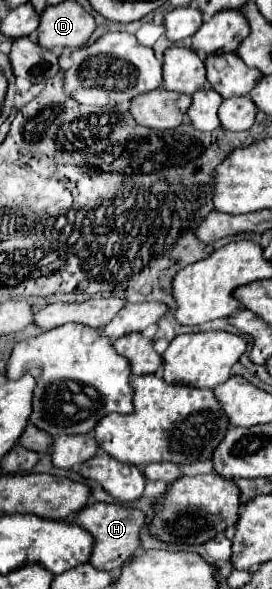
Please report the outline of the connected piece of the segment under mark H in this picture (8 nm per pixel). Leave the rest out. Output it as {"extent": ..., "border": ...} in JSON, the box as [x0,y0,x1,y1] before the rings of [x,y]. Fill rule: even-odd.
{"extent":[76,503,146,571],"border":[[[90,503],[84,511],[78,513],[76,523],[82,525],[86,531],[90,531],[90,535],[94,535],[94,539],[96,539],[96,547],[94,547],[90,563],[96,569],[120,571],[132,557],[136,557],[136,553],[142,547],[140,531],[146,525],[146,515],[140,509],[134,509],[134,507],[128,507],[128,505]]]}

